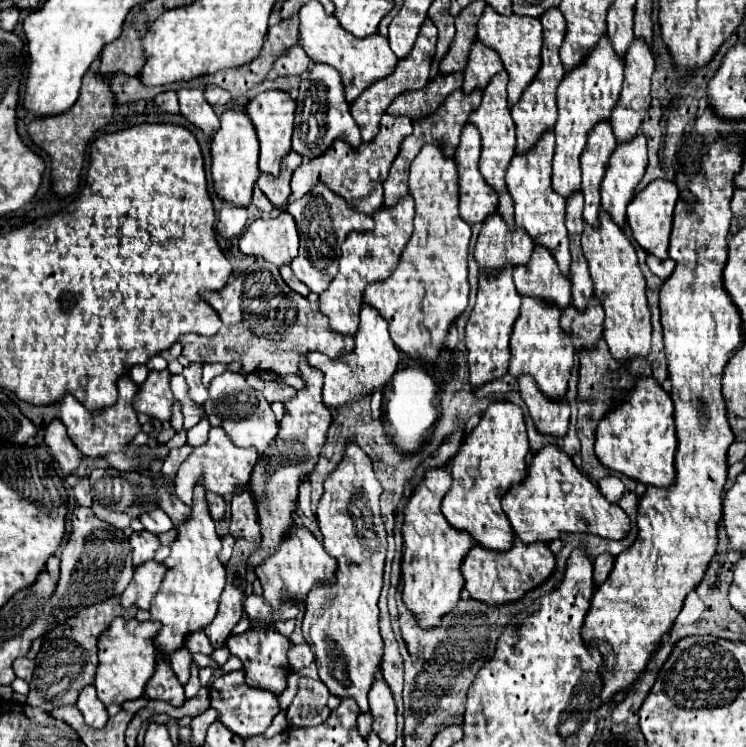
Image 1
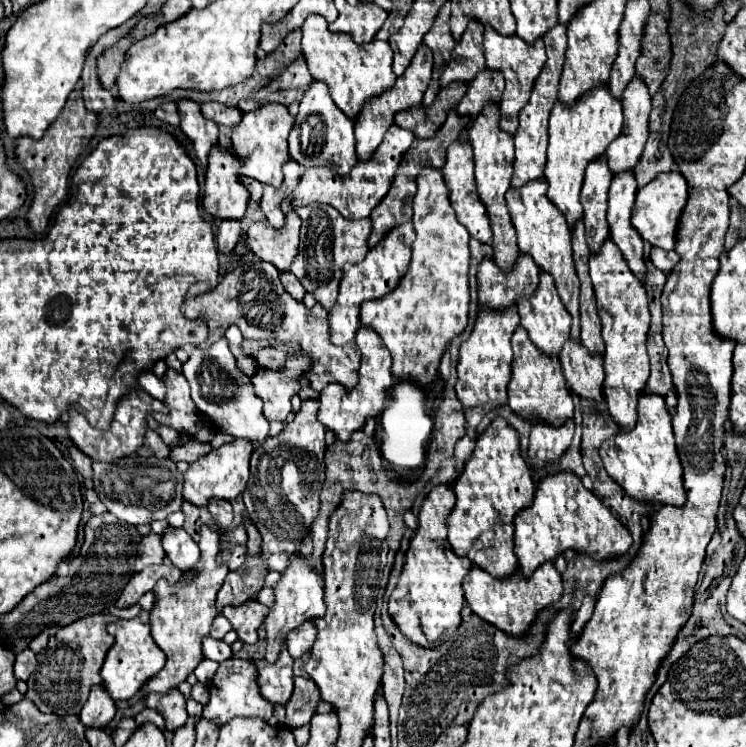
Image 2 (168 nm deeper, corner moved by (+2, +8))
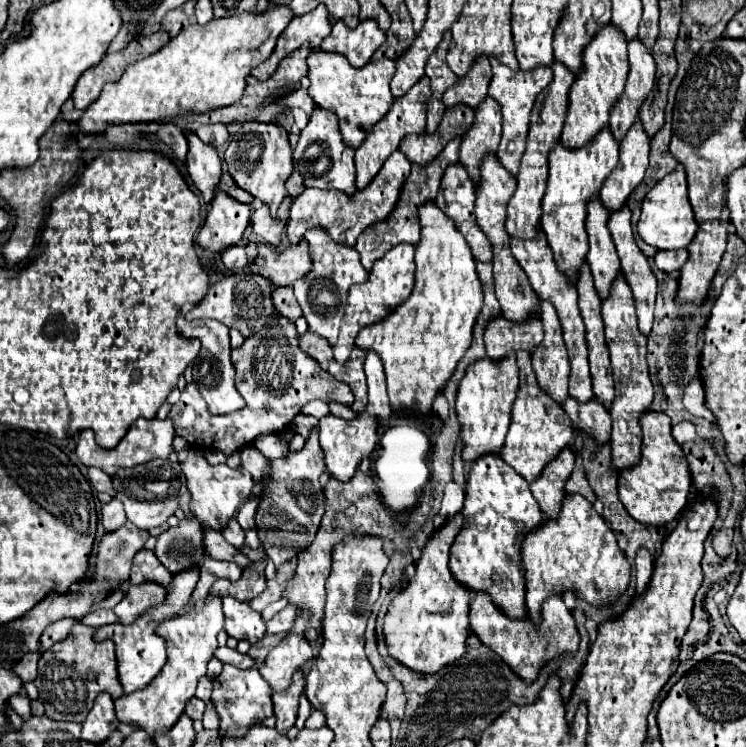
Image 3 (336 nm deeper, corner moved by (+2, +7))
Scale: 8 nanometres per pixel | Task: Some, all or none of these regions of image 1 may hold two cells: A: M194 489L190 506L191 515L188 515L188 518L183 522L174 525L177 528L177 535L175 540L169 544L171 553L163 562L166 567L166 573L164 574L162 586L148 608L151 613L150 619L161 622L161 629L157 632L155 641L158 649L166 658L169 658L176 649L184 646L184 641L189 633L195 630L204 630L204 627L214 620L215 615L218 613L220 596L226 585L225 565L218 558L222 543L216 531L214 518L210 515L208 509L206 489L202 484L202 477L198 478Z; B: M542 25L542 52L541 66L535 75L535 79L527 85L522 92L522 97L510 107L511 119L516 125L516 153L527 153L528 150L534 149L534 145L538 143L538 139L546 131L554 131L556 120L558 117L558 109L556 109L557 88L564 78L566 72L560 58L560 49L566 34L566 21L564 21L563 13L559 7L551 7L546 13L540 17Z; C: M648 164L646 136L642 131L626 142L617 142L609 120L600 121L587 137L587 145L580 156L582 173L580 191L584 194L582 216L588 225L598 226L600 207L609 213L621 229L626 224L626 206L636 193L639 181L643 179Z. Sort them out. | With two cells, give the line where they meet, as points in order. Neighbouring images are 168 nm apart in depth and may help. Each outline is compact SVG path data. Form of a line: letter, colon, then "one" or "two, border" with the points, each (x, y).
A: one
B: one
C: two, border (618, 143), (610, 153), (605, 172), (600, 181), (600, 206)

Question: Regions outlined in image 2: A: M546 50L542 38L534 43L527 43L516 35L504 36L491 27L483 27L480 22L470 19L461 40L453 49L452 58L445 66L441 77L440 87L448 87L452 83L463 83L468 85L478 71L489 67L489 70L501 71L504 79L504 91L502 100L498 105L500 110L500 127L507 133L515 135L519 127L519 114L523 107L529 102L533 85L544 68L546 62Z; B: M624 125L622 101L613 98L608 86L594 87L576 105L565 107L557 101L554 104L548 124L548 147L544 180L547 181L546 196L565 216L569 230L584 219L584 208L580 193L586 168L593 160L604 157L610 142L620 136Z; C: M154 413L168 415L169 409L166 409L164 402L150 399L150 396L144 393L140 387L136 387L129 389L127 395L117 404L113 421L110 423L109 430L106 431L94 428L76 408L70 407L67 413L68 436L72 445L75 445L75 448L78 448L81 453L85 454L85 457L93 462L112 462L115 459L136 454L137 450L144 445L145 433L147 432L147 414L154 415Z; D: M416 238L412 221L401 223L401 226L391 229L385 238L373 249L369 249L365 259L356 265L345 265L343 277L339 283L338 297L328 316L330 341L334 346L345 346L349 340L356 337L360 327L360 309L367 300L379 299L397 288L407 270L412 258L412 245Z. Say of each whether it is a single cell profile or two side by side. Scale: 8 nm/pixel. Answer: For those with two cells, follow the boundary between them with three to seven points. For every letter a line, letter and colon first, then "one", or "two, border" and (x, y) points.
A: two, border (485, 27), (483, 32), (483, 55), (486, 66)
B: one
C: one
D: one

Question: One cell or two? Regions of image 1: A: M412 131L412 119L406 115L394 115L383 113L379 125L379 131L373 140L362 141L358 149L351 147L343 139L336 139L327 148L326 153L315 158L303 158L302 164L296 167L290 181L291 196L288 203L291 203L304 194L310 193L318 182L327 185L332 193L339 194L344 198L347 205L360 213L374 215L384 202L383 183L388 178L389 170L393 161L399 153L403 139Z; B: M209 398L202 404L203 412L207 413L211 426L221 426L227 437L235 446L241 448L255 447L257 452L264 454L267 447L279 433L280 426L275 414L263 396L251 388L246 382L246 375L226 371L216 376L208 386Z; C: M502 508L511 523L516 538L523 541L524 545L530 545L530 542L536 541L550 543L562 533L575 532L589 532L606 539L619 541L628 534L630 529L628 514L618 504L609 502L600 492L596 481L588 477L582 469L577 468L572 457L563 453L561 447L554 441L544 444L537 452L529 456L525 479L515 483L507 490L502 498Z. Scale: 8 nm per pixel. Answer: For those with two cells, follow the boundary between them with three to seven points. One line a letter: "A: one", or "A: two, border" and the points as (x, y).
A: one
B: one
C: one

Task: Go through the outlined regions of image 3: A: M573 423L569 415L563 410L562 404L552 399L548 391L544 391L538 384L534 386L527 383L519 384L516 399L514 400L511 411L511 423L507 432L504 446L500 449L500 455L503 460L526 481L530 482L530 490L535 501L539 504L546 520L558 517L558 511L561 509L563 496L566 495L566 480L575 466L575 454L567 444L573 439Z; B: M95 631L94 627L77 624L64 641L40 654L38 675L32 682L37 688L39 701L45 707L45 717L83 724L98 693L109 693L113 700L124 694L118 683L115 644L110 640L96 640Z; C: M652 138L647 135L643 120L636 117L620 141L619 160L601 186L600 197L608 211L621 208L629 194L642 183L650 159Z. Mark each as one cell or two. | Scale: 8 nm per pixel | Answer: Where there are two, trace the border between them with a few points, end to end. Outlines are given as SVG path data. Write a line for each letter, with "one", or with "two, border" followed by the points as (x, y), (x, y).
A: two, border (566, 446), (551, 458), (529, 481)
B: one
C: one

